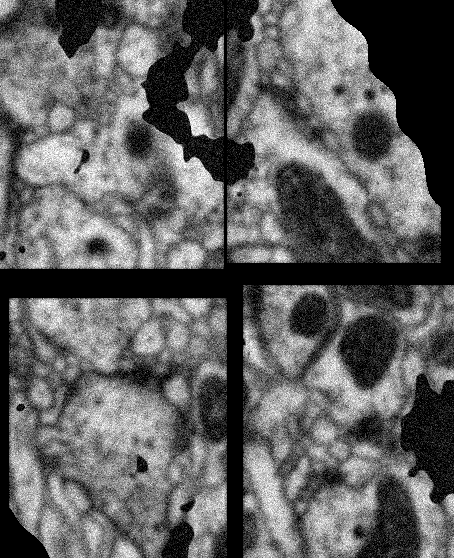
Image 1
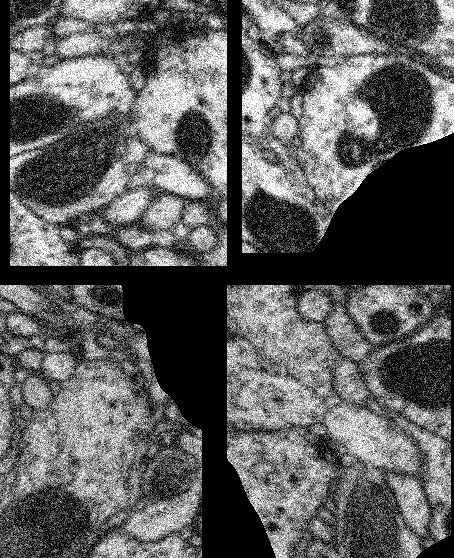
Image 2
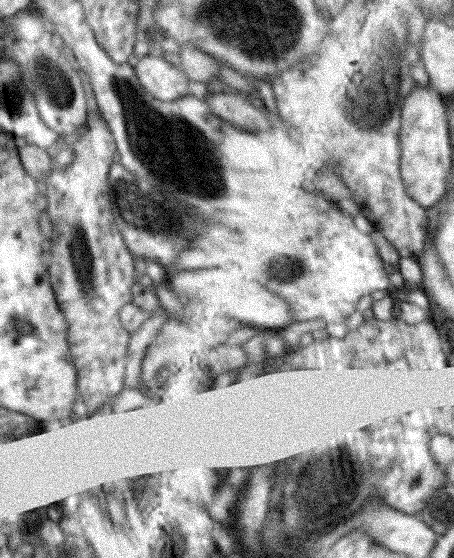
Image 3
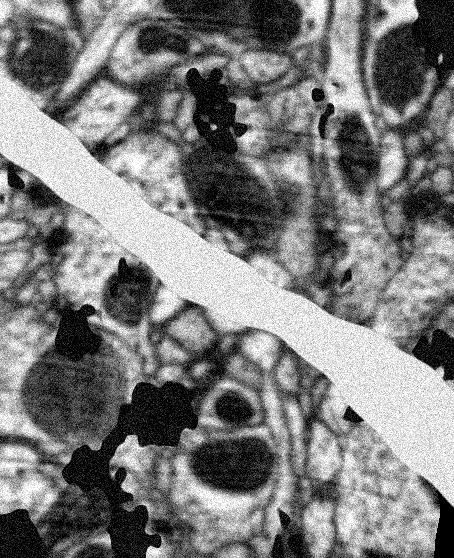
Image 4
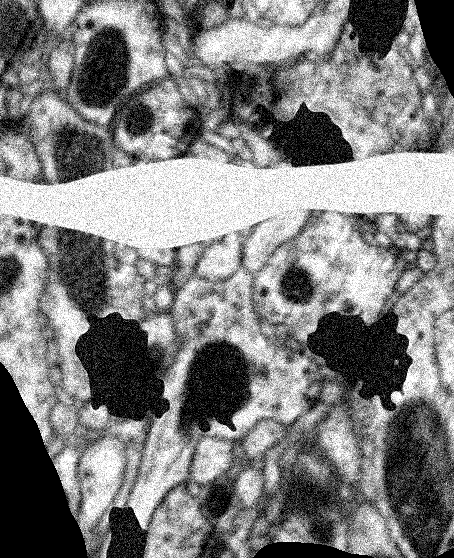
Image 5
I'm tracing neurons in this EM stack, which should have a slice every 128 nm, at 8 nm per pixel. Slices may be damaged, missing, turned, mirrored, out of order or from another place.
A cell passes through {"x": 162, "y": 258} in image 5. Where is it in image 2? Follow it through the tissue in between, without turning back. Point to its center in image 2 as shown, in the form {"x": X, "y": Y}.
{"x": 347, "y": 341}

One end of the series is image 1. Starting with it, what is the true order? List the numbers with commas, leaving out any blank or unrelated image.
1, 5, 3, 2, 4

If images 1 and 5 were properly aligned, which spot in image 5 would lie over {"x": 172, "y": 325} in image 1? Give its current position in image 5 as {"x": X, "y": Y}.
{"x": 261, "y": 229}

